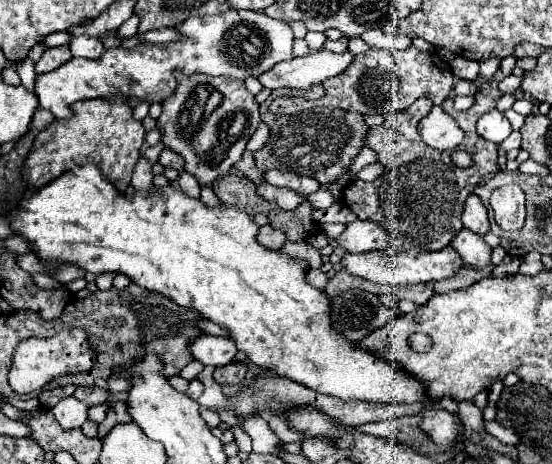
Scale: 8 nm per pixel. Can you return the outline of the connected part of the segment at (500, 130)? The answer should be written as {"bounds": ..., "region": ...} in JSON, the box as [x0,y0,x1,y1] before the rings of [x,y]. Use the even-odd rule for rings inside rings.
{"bounds":[478,110,512,144],"region":[[[490,110],[478,120],[478,134],[494,144],[500,144],[512,134],[512,126],[500,110]]]}

